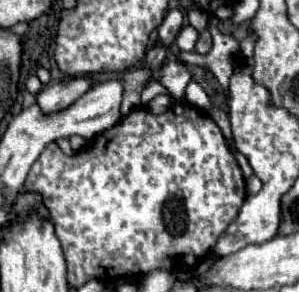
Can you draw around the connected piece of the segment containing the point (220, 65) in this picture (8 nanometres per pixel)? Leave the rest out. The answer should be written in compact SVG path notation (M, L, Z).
M209 19L208 29L212 35L211 51L205 55L181 52L179 60L187 65L207 67L227 93L227 81L233 75L233 61L239 53L239 41L233 35L224 35L218 29L219 19Z

